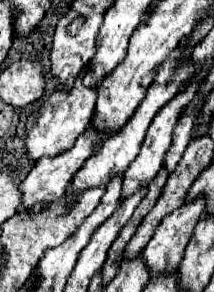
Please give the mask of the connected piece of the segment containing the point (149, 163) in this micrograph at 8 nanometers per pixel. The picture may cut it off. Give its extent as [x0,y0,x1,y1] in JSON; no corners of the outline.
[121,82,197,202]

